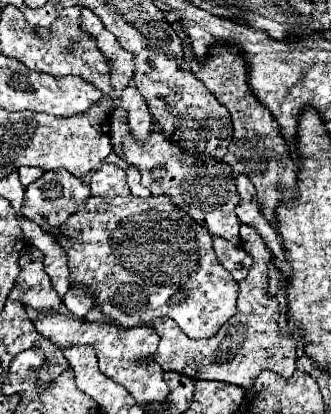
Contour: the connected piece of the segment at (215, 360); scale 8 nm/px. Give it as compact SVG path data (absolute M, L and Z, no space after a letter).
M240 227L242 247L254 257L254 265L246 279L240 281L238 313L220 327L220 331L210 339L190 339L186 333L172 323L172 319L154 319L154 331L160 335L160 347L154 361L164 371L176 371L190 379L214 379L224 383L234 383L244 389L254 385L254 379L262 369L274 371L276 375L288 379L296 371L296 339L280 339L278 317L280 307L274 295L268 291L268 263L272 261L270 249L262 243L262 237L254 227Z

